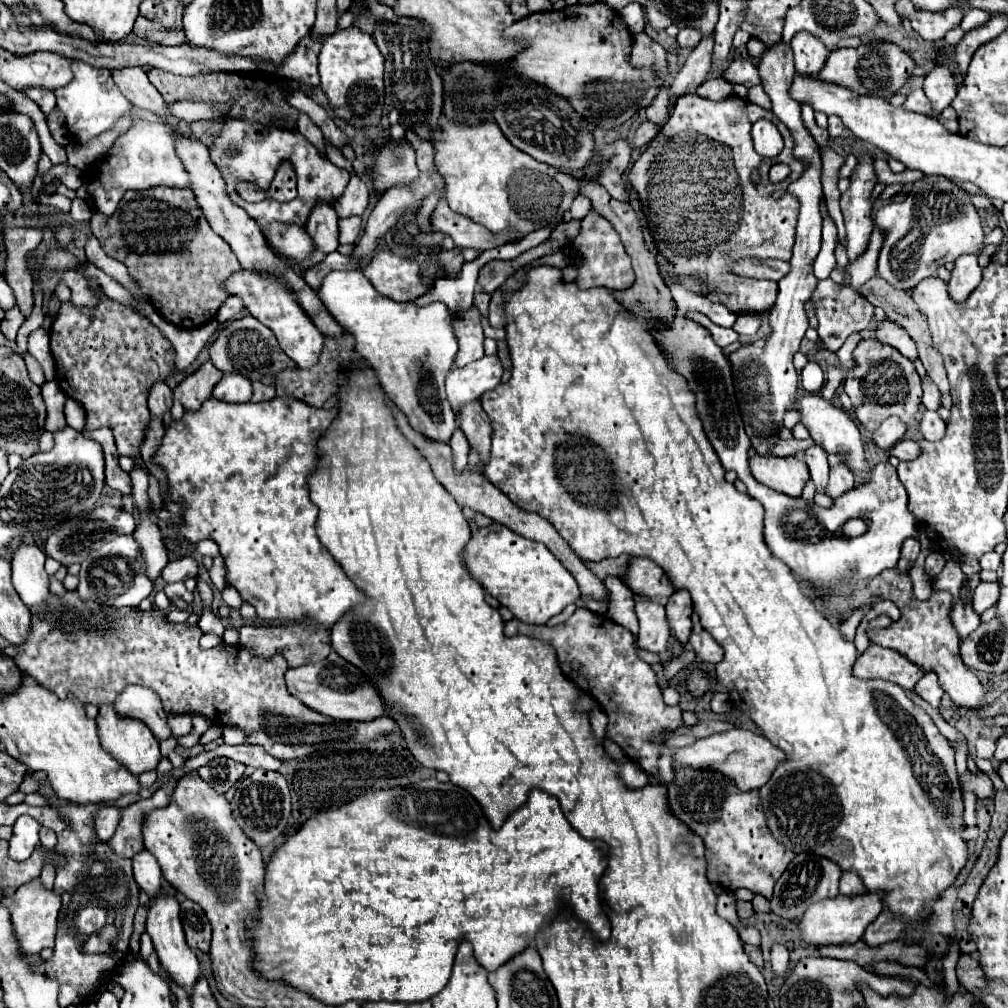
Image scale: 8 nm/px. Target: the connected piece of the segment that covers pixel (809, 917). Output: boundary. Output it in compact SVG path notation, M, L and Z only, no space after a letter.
M864 894L864 898L832 898L832 902L816 902L812 904L804 916L794 922L798 936L812 946L828 946L828 944L854 944L864 934L868 922L872 922L882 912L880 894Z

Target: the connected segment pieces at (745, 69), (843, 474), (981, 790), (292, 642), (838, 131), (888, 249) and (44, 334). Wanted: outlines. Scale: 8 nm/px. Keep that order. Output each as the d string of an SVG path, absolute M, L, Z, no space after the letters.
M734 60L728 68L728 80L732 84L744 84L744 86L760 84L758 68L748 60Z
M838 464L830 470L830 480L828 480L828 486L826 486L826 494L832 496L832 498L840 498L844 492L852 490L854 486L856 486L856 476L844 464Z
M978 772L976 776L970 774L968 776L968 782L962 784L962 788L968 788L968 790L974 790L978 798L988 798L994 794L994 788L992 788L992 782L990 778L984 774L984 772Z
M244 624L240 628L240 646L252 646L258 658L272 658L274 654L282 654L288 666L304 666L308 662L324 660L330 654L330 632L328 630L308 630L308 626L296 624Z
M828 116L828 132L830 132L830 136L832 138L838 138L838 136L842 136L842 132L846 130L846 126L844 126L844 122L838 118L838 116Z
M940 176L914 182L912 192L902 202L884 204L876 212L874 226L884 234L878 274L898 290L910 290L922 278L934 276L938 264L954 262L960 254L980 256L986 248L984 230L968 192Z
M40 326L38 330L28 334L28 354L34 356L38 360L38 364L42 366L44 378L54 380L56 368L54 368L54 358L50 352L50 332L44 326Z

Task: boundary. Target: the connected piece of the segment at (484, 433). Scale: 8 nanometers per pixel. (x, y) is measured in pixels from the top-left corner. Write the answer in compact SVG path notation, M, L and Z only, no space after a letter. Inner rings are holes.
M480 402L464 406L464 410L460 412L460 428L466 434L470 446L484 454L484 458L488 458L492 426L488 422L488 416L484 416L484 412L480 410Z

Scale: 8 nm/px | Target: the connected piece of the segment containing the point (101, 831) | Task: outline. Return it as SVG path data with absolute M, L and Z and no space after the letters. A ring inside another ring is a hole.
M104 806L96 812L94 816L94 832L100 840L108 840L114 830L116 830L116 822L120 818L120 808L114 806Z

